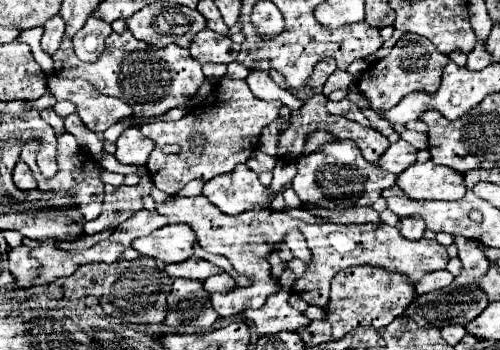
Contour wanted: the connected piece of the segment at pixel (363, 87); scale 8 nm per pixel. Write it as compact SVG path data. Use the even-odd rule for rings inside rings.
M405 34L391 48L391 54L387 58L379 60L371 70L363 72L363 76L357 82L357 88L361 94L365 94L365 98L369 100L369 106L381 114L397 106L411 92L427 92L427 94L437 92L437 88L441 86L441 74L447 62L449 58L441 56L427 38L421 38L417 34Z

